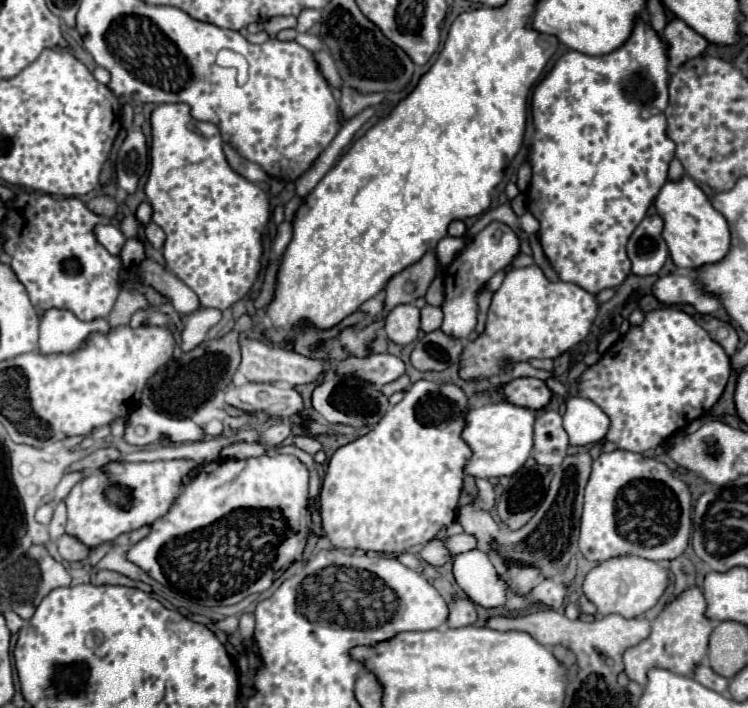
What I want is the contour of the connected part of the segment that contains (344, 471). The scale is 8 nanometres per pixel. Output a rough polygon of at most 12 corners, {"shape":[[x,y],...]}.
{"shape":[[420,380],[336,450],[334,548],[406,552],[456,520],[468,398]]}

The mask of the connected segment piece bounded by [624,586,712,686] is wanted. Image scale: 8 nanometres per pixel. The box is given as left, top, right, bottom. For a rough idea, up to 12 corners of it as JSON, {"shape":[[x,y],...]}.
{"shape":[[698,586],[670,598],[624,672],[690,674],[712,632]]}

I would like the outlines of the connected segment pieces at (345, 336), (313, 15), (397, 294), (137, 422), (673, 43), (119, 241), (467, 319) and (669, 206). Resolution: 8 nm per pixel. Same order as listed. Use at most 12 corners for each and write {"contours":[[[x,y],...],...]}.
{"contours":[[[384,320],[362,330],[346,328],[338,340],[348,352],[366,356],[368,342],[374,332],[384,326]],[[302,10],[296,32],[308,32],[320,22],[318,10]],[[430,250],[386,286],[386,308],[424,296],[438,276]],[[138,406],[124,440],[134,446],[204,440],[192,420]],[[680,18],[666,24],[670,64],[700,56],[708,40]],[[96,224],[96,240],[120,254],[126,238],[112,224]],[[490,222],[442,276],[442,332],[464,340],[478,324],[476,294],[520,252]],[[684,174],[654,202],[676,266],[696,270],[730,248],[726,218]]]}

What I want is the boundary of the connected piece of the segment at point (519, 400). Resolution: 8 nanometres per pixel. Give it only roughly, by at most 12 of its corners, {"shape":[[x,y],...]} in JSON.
{"shape":[[514,378],[502,386],[506,402],[542,410],[552,396],[538,378]]}

